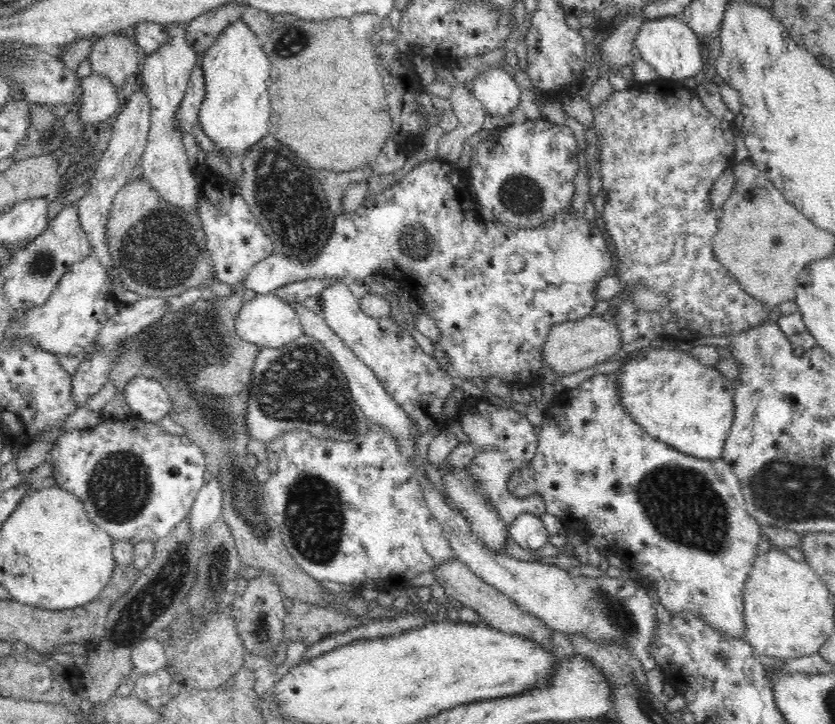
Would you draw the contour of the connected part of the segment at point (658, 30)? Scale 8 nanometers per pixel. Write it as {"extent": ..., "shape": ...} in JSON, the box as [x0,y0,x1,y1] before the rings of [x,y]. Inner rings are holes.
{"extent":[633,17,703,84],"shape":[[[660,17],[646,20],[640,27],[633,44],[642,60],[646,60],[656,70],[661,80],[672,80],[674,83],[681,84],[685,78],[690,76],[700,78],[703,74],[701,38],[681,17]]]}

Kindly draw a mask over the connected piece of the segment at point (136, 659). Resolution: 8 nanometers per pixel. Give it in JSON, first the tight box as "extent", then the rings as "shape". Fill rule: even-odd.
{"extent":[131,638,167,674],"shape":[[[158,638],[143,640],[134,647],[134,651],[131,653],[131,662],[134,669],[140,674],[154,673],[165,669],[167,656],[164,644]]]}

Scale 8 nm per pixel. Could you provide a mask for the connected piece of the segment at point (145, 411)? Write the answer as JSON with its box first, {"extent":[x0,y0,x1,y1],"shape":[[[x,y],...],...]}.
{"extent":[123,376,175,423],"shape":[[[145,376],[130,380],[124,386],[123,395],[134,414],[148,423],[170,416],[175,409],[162,384]]]}

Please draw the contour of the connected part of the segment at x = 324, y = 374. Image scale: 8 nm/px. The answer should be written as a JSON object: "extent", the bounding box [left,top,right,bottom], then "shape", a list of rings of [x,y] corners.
{"extent":[246,334,370,443],"shape":[[[304,334],[290,344],[280,348],[261,347],[253,368],[252,382],[246,404],[246,429],[250,438],[267,443],[282,433],[302,429],[316,437],[335,441],[354,440],[366,434],[370,422],[362,409],[355,403],[347,388],[346,377],[324,343]]]}

